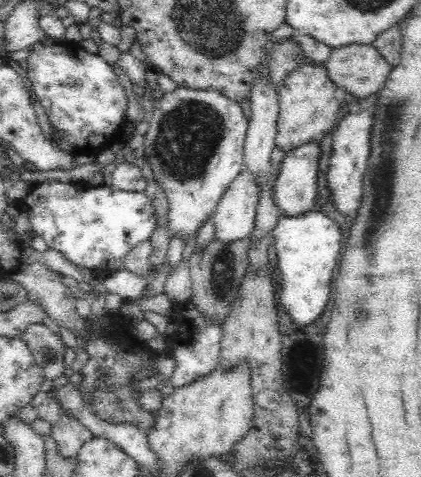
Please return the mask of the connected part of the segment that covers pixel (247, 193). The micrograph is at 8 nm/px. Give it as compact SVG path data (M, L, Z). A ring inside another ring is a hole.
M239 173L218 202L214 216L214 239L224 241L248 238L253 231L254 219L260 198L260 187L252 173Z

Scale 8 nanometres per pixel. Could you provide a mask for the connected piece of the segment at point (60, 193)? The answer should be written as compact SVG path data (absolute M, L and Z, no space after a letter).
M47 179L33 184L19 207L28 217L35 236L40 236L48 249L60 252L68 262L91 270L96 275L125 270L126 256L141 242L149 240L155 230L156 213L146 195L143 192L126 192L109 183L85 187L74 182Z

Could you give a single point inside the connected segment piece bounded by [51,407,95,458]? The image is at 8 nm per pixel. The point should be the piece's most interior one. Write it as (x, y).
(70, 435)

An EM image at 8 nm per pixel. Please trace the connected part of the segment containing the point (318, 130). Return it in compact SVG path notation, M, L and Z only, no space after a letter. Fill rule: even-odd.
M299 66L287 74L282 86L276 89L278 107L280 107L276 117L277 135L275 138L275 146L278 150L286 154L308 141L316 141L320 144L326 138L326 133L330 132L332 126L336 124L341 106L341 100L336 102L334 98L332 83L328 69L324 70L320 66Z

